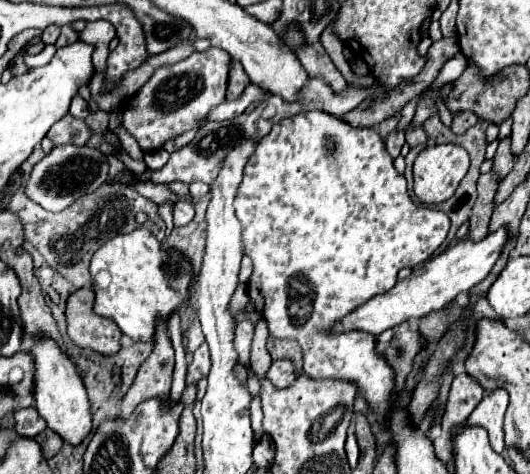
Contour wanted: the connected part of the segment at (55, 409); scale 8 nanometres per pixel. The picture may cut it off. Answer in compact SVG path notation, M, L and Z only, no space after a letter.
M29 337L29 341L29 355L35 361L35 409L47 421L47 427L59 433L63 441L77 445L91 431L91 411L83 381L73 361L61 351L55 341L49 341L49 337Z

